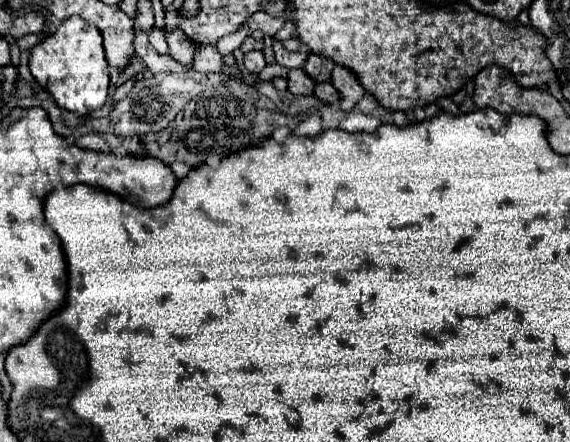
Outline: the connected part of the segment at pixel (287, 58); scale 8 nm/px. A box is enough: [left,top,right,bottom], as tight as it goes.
[274,40,308,68]

